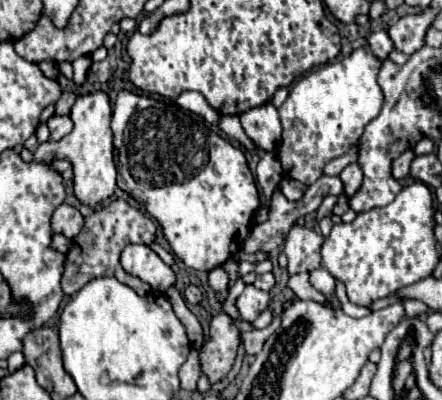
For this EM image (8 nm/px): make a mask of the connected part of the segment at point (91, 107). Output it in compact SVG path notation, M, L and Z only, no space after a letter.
M92 92L80 96L72 106L70 118L74 122L74 130L58 142L44 142L34 152L34 162L50 164L56 158L68 160L74 168L74 196L90 208L100 206L108 200L116 190L116 166L112 156L112 130L110 130L110 100L104 92Z

